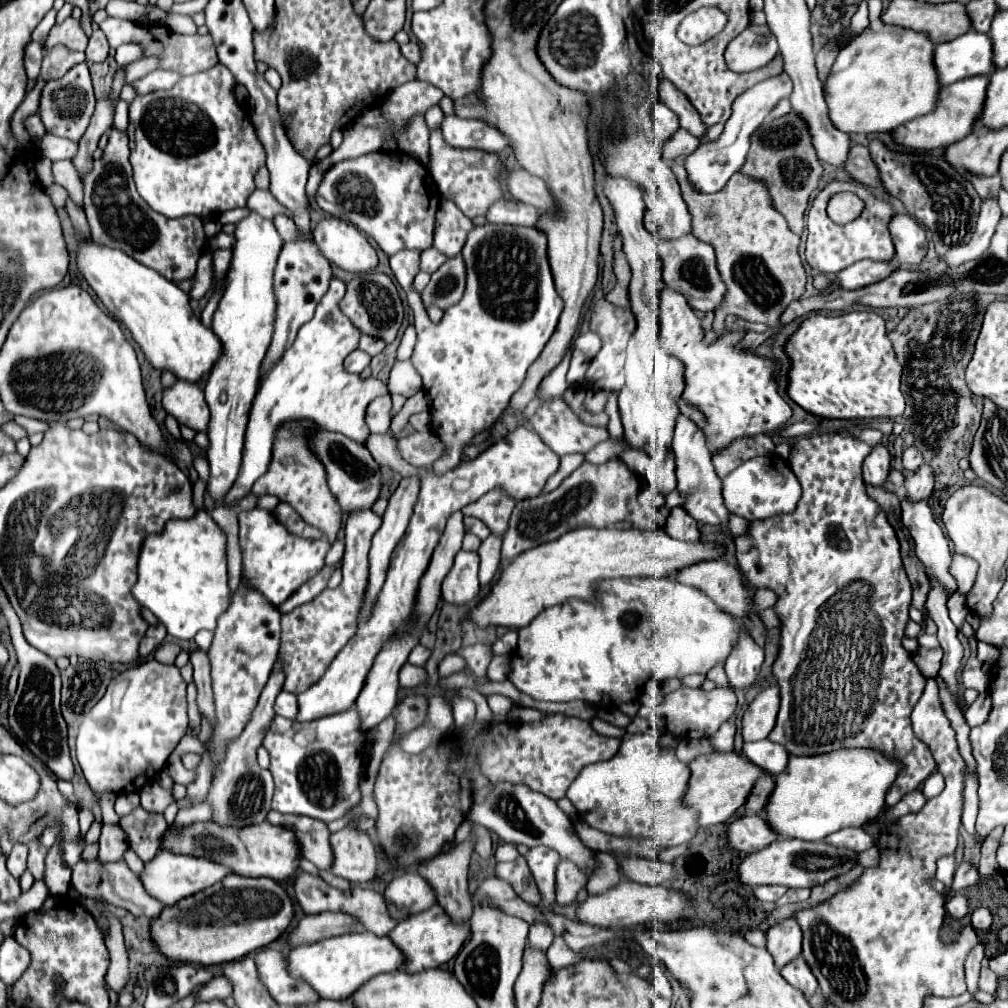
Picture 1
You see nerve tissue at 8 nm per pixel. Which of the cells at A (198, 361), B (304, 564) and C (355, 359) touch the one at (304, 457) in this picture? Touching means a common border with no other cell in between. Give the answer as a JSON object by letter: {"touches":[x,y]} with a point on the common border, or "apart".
{"A":"apart","B":{"touches":[325,540]},"C":"apart"}

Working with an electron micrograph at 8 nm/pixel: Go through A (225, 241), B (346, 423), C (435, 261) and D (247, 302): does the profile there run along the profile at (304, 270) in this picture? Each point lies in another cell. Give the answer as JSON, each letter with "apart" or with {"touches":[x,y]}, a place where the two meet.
{"A":"apart","B":{"touches":[297,331]},"C":"apart","D":{"touches":[274,313]}}

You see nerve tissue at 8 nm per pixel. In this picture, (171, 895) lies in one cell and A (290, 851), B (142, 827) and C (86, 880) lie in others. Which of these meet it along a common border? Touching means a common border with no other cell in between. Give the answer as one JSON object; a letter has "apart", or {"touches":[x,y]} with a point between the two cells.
{"A":{"touches":[197,858]},"B":{"touches":[152,857]},"C":{"touches":[147,893]}}

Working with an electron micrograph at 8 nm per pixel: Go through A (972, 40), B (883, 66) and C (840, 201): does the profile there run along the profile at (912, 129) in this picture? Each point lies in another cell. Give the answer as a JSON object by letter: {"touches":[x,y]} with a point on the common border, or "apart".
{"A":{"touches":[963,79]},"B":{"touches":[921,115]},"C":"apart"}

